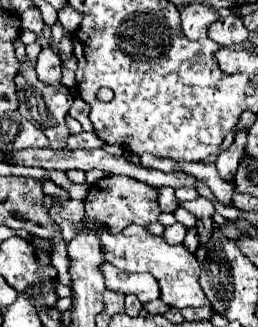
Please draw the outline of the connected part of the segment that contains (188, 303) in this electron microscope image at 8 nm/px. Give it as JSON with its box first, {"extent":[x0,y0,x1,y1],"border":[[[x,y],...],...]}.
{"extent":[98,225,206,309],"border":[[[138,225],[126,227],[118,235],[110,235],[106,229],[98,231],[100,245],[104,251],[104,259],[112,265],[116,265],[122,271],[130,273],[152,273],[160,285],[160,299],[168,307],[184,309],[184,307],[202,307],[206,305],[206,295],[202,293],[202,287],[198,283],[200,267],[198,259],[184,249],[184,245],[168,245],[164,237],[152,235],[148,229],[142,229]]]}

